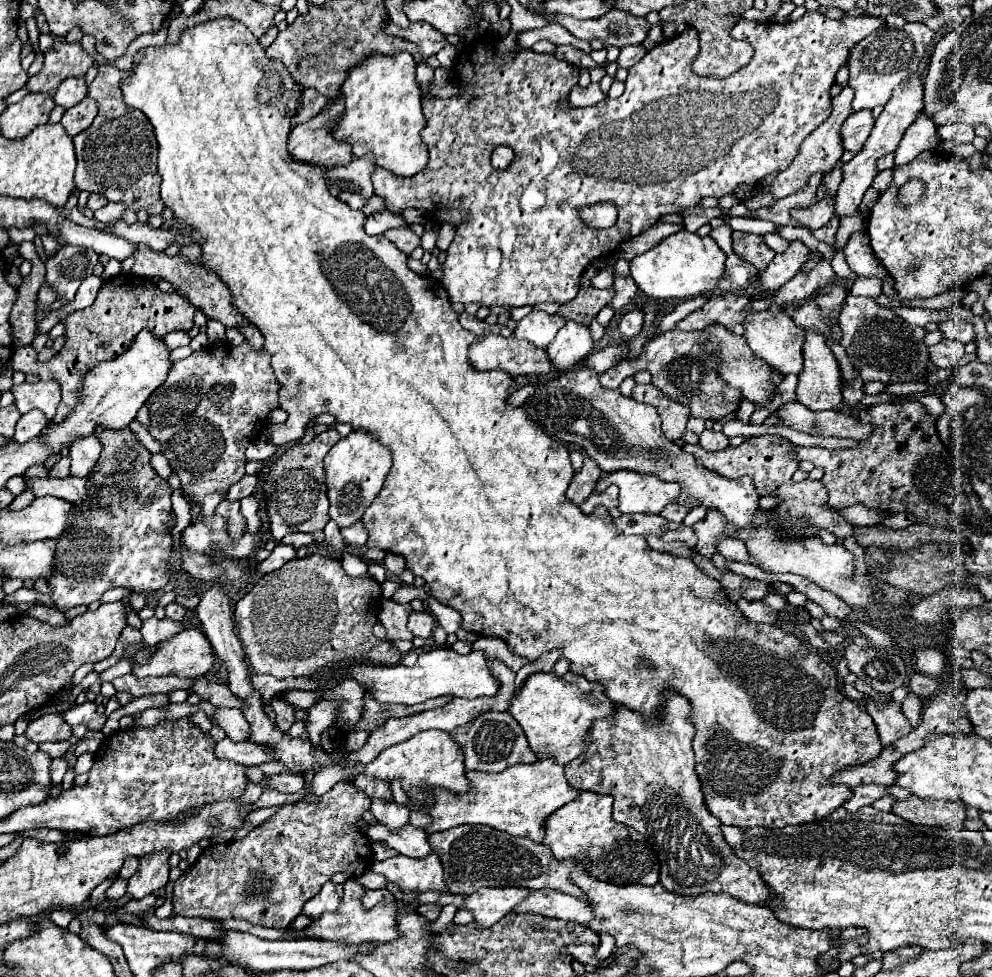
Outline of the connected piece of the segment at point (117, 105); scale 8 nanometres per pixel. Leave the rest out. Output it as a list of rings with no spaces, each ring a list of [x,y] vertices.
[[[142,50],[134,55],[134,64],[130,70],[118,70],[116,66],[108,66],[108,64],[100,64],[98,66],[98,76],[92,80],[90,84],[90,92],[88,96],[92,96],[98,102],[98,116],[94,118],[94,122],[90,124],[90,128],[86,128],[84,132],[80,132],[74,138],[74,146],[76,146],[76,158],[78,158],[78,166],[76,166],[76,176],[74,176],[74,184],[78,190],[86,190],[86,192],[98,192],[102,196],[106,196],[110,202],[122,202],[128,208],[132,208],[134,212],[138,210],[146,210],[148,216],[156,216],[162,212],[164,204],[160,198],[160,176],[156,170],[156,156],[158,156],[158,144],[154,138],[154,128],[148,122],[148,118],[134,108],[128,108],[128,104],[124,104],[124,96],[122,96],[122,88],[120,84],[132,76],[134,66],[138,64],[144,57]]]

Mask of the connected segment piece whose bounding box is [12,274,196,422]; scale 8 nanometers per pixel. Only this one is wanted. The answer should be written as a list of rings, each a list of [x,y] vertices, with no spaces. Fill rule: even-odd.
[[[120,274],[102,284],[92,306],[78,310],[64,320],[66,344],[54,358],[40,362],[34,346],[18,346],[18,348],[14,348],[12,368],[16,372],[36,374],[42,380],[54,378],[60,382],[62,402],[54,416],[54,422],[60,422],[60,420],[64,420],[64,416],[68,416],[72,412],[76,398],[78,398],[80,382],[94,364],[122,354],[130,346],[134,336],[144,328],[148,328],[158,338],[164,338],[166,334],[174,330],[190,330],[194,326],[194,312],[196,312],[196,308],[192,308],[192,304],[188,304],[180,294],[176,294],[176,292],[166,294],[148,280]]]

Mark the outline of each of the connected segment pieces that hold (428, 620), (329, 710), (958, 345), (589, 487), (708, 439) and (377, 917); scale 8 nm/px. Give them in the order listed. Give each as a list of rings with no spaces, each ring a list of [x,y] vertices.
[[[412,612],[410,620],[408,620],[408,630],[414,636],[420,638],[428,638],[432,634],[432,630],[436,628],[436,620],[430,612]]]
[[[320,700],[308,710],[306,728],[310,732],[310,740],[315,748],[321,748],[321,734],[332,726],[332,720],[338,716],[338,704],[334,700]]]
[[[942,340],[930,346],[930,360],[936,368],[954,368],[964,356],[964,344],[956,340]]]
[[[586,456],[582,470],[574,474],[574,478],[566,490],[568,500],[572,500],[574,504],[582,504],[594,490],[594,484],[600,478],[600,474],[602,474],[602,470],[598,468],[598,464]]]
[[[704,430],[700,434],[700,446],[710,452],[724,450],[724,448],[728,448],[728,436],[722,432],[716,432],[716,430]]]
[[[348,878],[344,884],[344,896],[342,896],[342,906],[336,912],[324,912],[316,922],[312,922],[306,928],[306,936],[308,938],[324,938],[324,940],[338,940],[338,942],[346,942],[346,944],[362,944],[362,942],[388,942],[388,940],[396,940],[396,936],[400,936],[400,930],[396,928],[396,920],[398,914],[404,912],[416,912],[418,910],[418,902],[402,902],[402,900],[394,900],[392,904],[378,904],[376,908],[364,910],[364,906],[360,904],[364,887],[358,884],[354,878]]]

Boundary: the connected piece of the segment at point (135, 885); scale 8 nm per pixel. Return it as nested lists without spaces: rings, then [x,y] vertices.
[[[168,852],[148,854],[140,858],[138,872],[128,880],[126,894],[130,894],[134,900],[142,900],[144,896],[152,894],[154,890],[160,890],[168,882]]]

